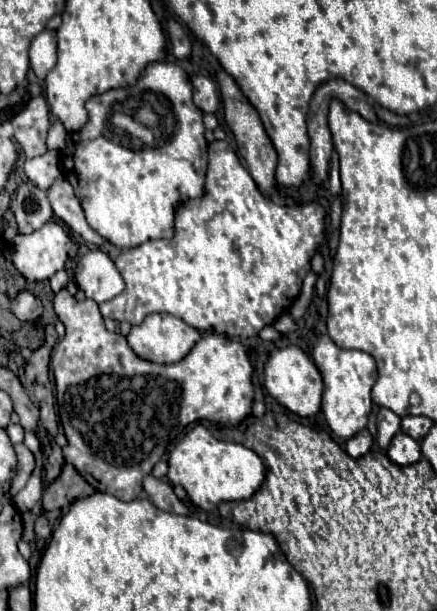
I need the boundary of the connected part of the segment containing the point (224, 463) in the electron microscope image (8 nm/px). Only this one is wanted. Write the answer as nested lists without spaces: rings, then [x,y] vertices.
[[[194,425],[170,451],[166,477],[172,485],[182,485],[194,505],[208,511],[220,501],[240,501],[252,497],[256,487],[264,481],[264,463],[252,449],[238,443],[218,441],[206,427]]]

